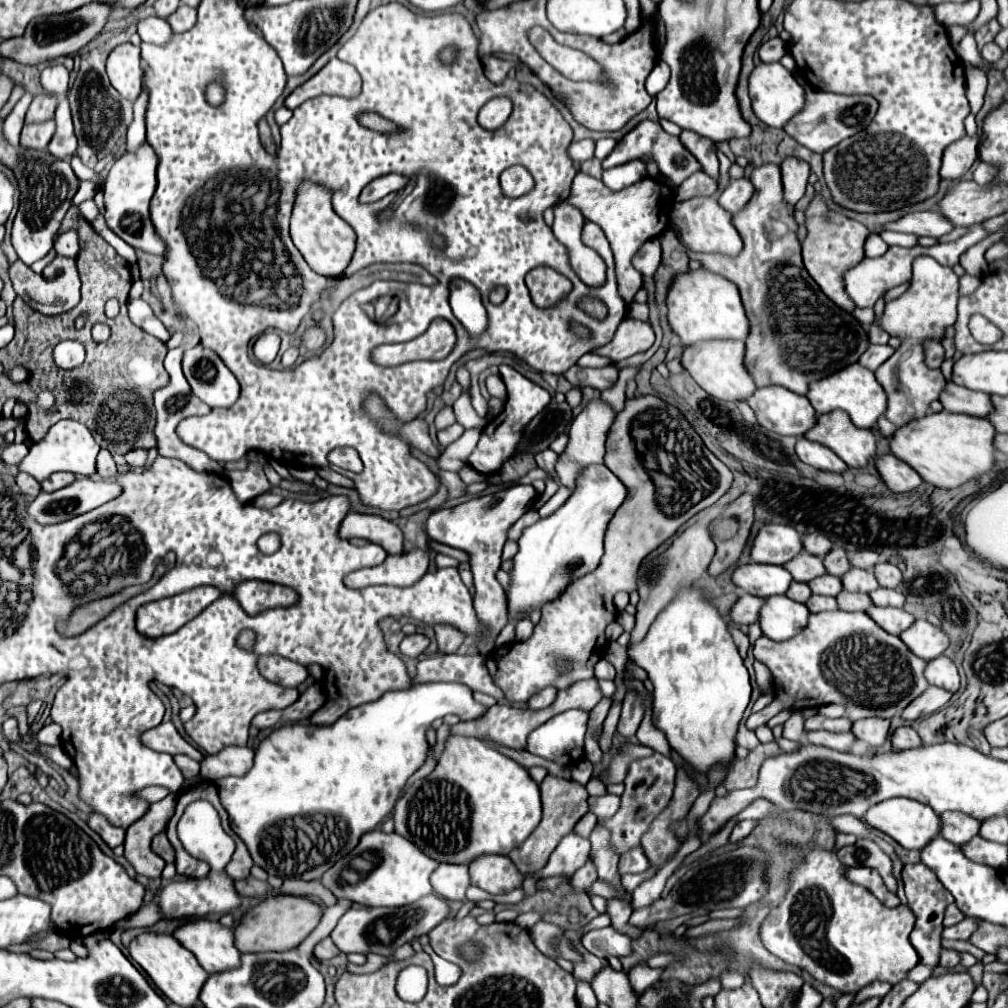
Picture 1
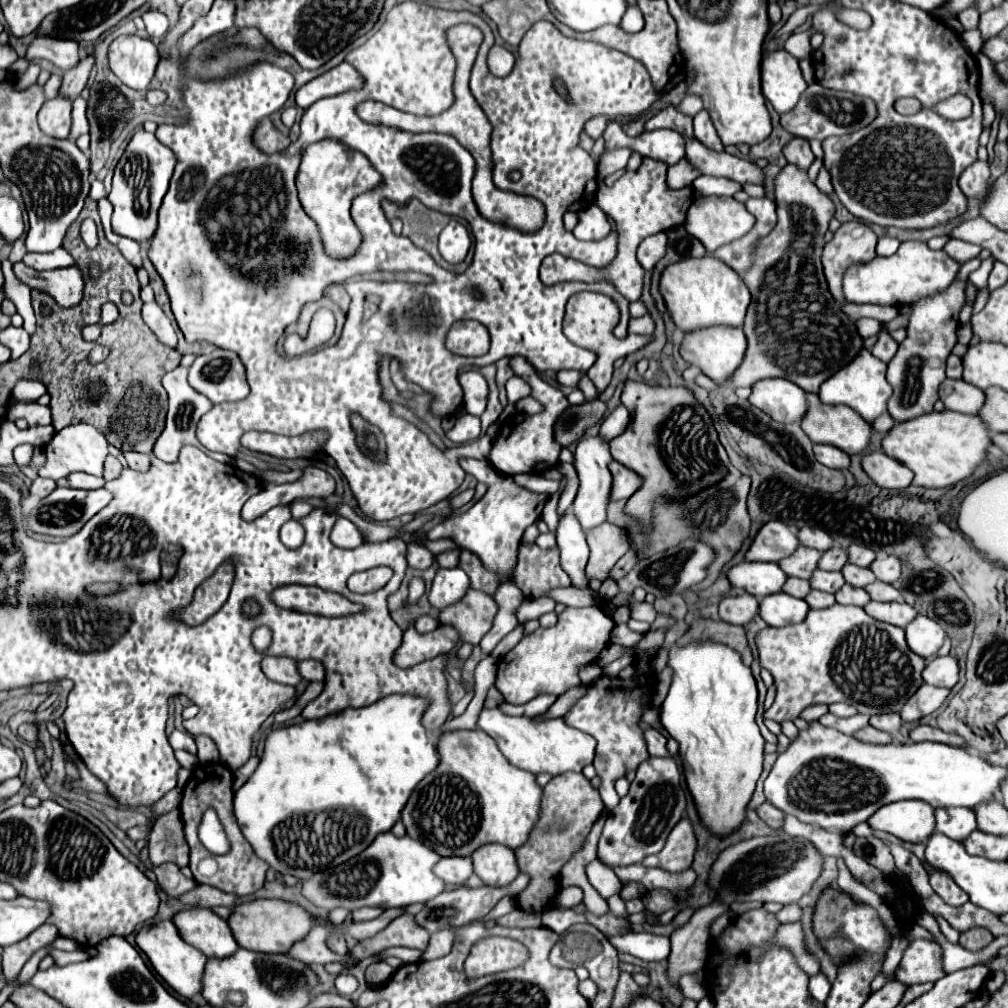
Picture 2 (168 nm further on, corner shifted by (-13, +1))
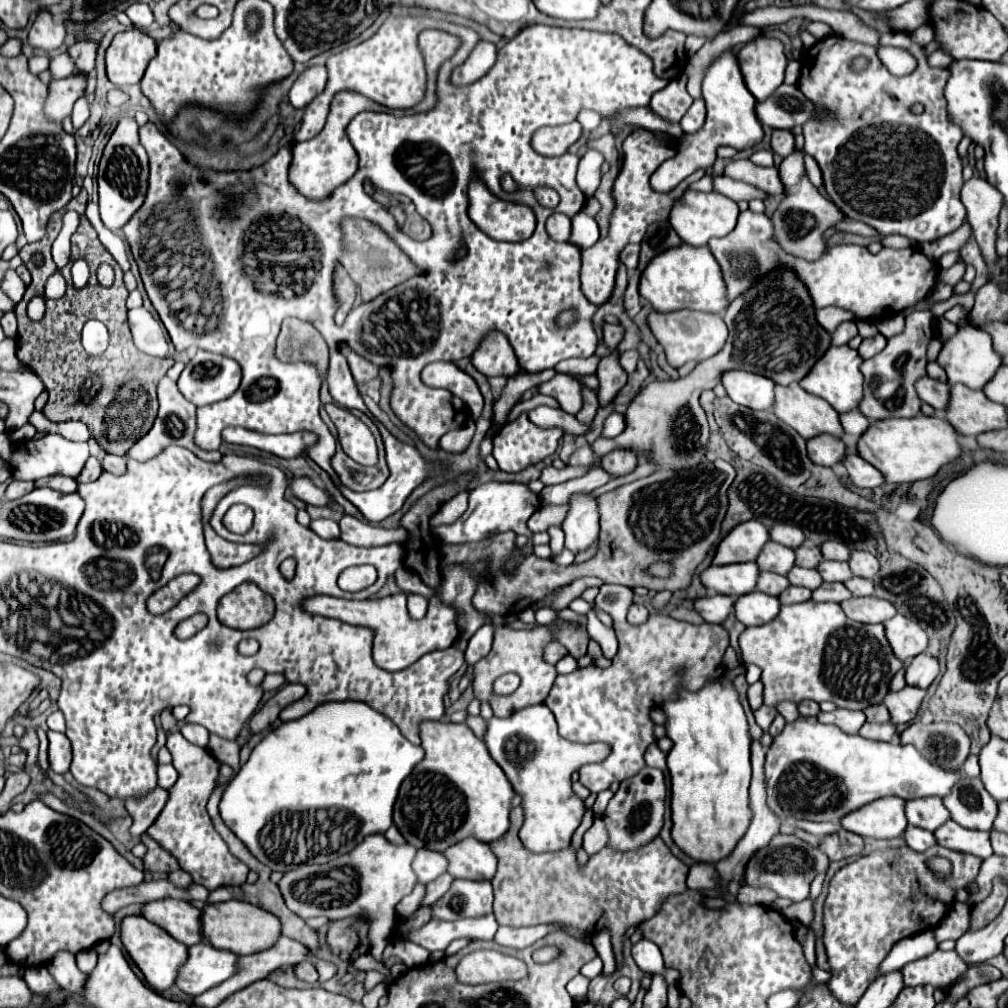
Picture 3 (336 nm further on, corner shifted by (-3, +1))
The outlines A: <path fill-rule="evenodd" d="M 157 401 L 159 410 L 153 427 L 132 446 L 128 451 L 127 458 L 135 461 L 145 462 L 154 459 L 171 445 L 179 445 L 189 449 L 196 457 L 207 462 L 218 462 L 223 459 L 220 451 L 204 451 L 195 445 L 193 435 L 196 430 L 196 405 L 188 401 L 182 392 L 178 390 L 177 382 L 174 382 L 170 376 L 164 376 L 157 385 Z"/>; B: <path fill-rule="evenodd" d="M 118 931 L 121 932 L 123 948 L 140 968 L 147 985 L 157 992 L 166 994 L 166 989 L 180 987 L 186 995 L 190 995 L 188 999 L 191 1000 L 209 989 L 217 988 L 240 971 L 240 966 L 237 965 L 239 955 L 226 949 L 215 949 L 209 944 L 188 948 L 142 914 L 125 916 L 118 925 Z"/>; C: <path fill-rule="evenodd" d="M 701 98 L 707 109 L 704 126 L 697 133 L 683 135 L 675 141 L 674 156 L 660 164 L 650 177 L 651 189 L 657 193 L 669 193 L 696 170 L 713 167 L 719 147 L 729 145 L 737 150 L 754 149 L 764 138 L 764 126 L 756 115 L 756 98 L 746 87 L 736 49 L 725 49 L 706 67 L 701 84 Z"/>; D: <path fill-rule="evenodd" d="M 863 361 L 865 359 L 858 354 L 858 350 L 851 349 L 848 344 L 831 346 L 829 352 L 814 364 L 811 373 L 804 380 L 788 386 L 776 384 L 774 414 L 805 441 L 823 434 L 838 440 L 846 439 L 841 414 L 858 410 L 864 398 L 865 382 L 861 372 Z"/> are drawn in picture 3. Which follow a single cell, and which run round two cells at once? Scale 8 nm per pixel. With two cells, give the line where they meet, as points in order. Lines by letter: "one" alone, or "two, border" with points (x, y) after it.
A: one
B: two, border (189, 948), (185, 962), (177, 971), (175, 986)
C: one
D: two, border (799, 383), (808, 392), (826, 400), (840, 414)

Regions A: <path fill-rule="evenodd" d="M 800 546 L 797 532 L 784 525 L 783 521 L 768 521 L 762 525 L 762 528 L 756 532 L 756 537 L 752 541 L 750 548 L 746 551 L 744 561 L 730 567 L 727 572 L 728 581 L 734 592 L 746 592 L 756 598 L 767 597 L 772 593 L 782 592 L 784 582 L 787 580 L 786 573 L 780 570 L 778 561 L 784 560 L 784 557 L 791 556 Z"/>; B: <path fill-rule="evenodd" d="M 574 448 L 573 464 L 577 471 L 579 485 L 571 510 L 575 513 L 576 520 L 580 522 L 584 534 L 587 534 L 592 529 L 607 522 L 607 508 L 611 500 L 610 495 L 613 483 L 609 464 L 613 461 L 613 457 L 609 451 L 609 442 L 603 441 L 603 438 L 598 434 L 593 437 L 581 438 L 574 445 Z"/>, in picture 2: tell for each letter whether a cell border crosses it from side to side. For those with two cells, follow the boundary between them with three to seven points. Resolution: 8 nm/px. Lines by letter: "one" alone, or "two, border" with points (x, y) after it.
A: two, border (744, 560), (775, 561), (777, 563)
B: one

